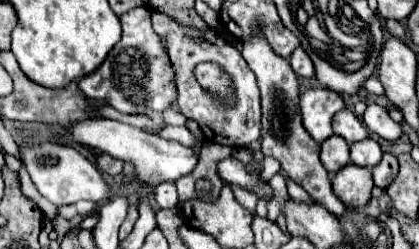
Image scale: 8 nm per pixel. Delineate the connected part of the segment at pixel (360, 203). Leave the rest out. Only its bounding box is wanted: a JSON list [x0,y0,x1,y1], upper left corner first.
[332,165,372,209]

